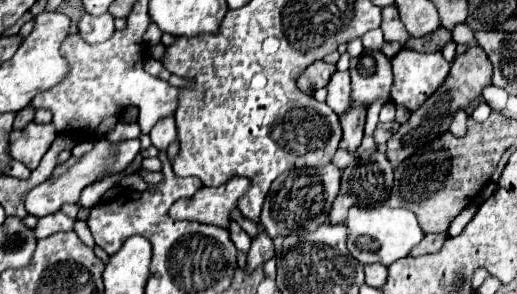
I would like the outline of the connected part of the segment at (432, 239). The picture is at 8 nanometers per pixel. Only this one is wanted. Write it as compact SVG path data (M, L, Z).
M427 234L425 240L421 240L421 244L417 244L409 256L423 256L423 254L435 254L439 252L439 248L443 246L443 242L447 240L445 234Z

